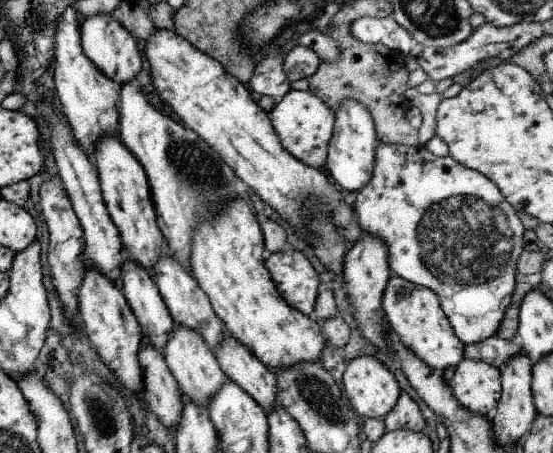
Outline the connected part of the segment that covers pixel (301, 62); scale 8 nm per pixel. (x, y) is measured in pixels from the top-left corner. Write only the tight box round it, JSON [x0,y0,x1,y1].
[283,43,320,83]

